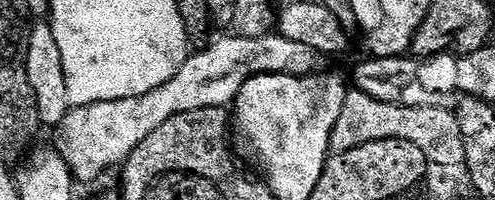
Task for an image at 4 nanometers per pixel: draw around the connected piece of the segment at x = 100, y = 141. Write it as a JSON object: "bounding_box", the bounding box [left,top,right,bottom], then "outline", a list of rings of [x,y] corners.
{"bounding_box":[54,34,318,181],"outline":[[[228,34],[214,41],[205,52],[189,55],[187,62],[170,79],[146,94],[114,102],[69,107],[60,124],[55,125],[54,147],[77,181],[92,180],[111,164],[119,165],[127,160],[131,152],[171,116],[203,108],[224,108],[235,101],[251,76],[279,74],[301,77],[313,71],[311,68],[316,60],[318,53],[310,46],[290,42],[290,38],[279,34],[262,37]]]}

